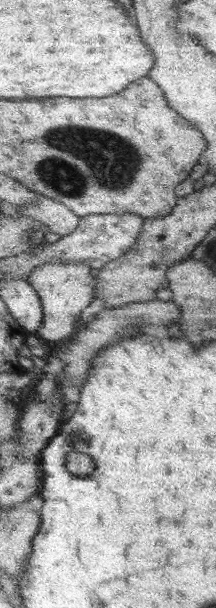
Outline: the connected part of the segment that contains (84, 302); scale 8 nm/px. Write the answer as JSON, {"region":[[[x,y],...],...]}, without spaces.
{"region":[[[45,262],[33,269],[27,277],[28,282],[37,290],[44,305],[44,325],[37,336],[48,341],[67,341],[75,337],[81,321],[81,311],[85,311],[96,298],[97,277],[93,277],[91,267],[85,262]]]}

